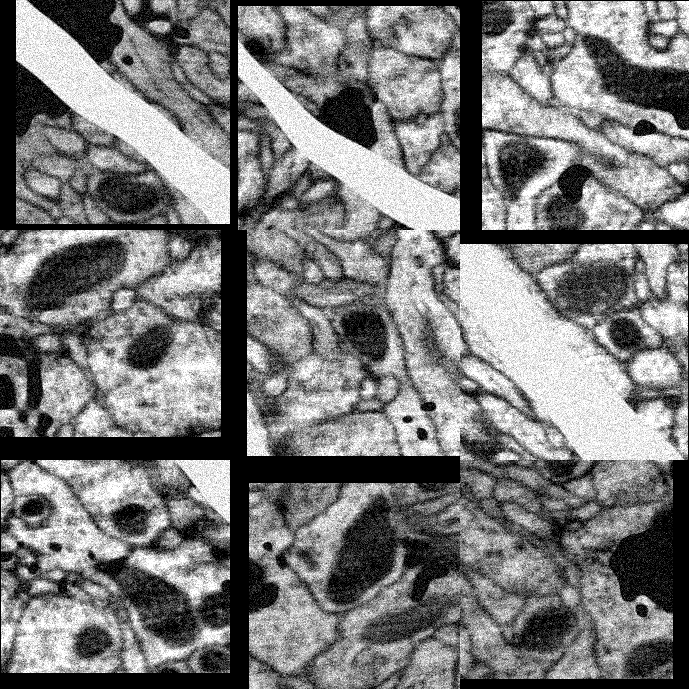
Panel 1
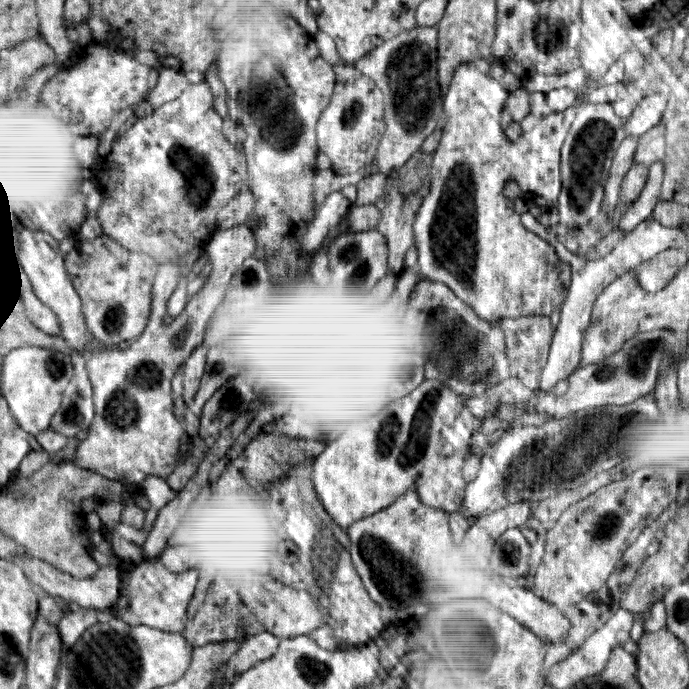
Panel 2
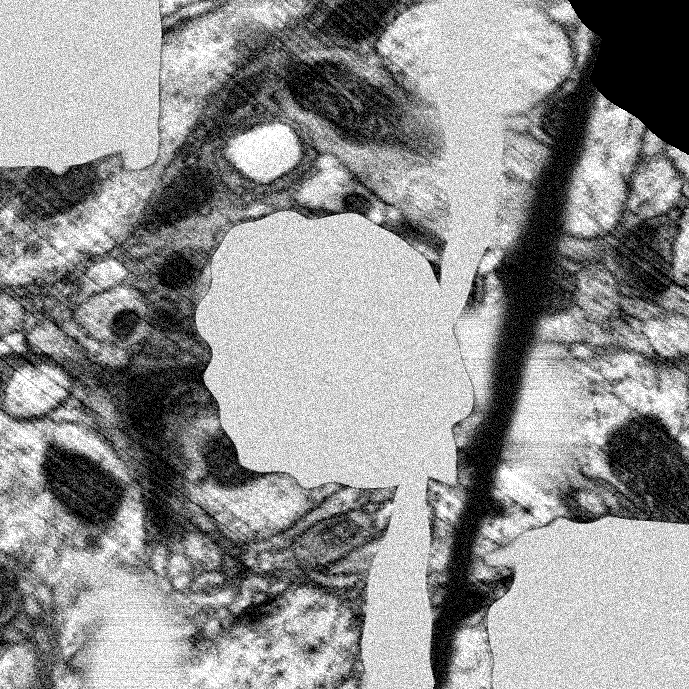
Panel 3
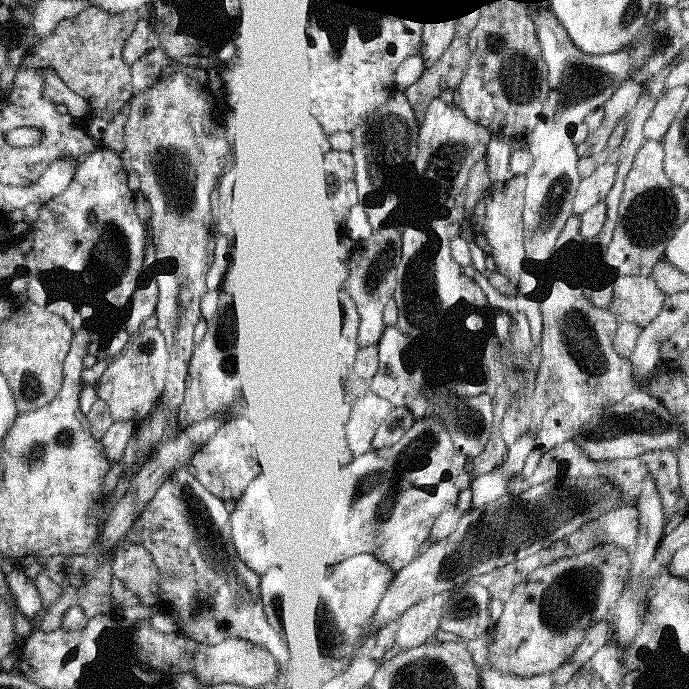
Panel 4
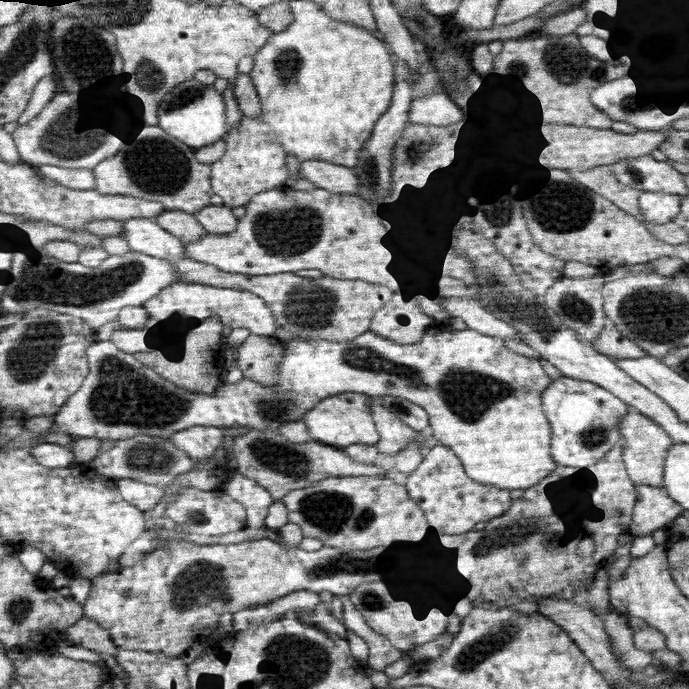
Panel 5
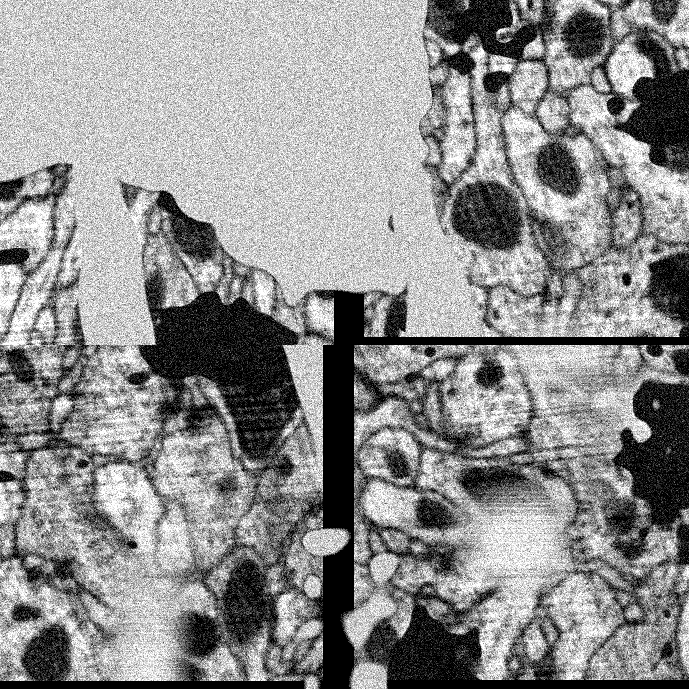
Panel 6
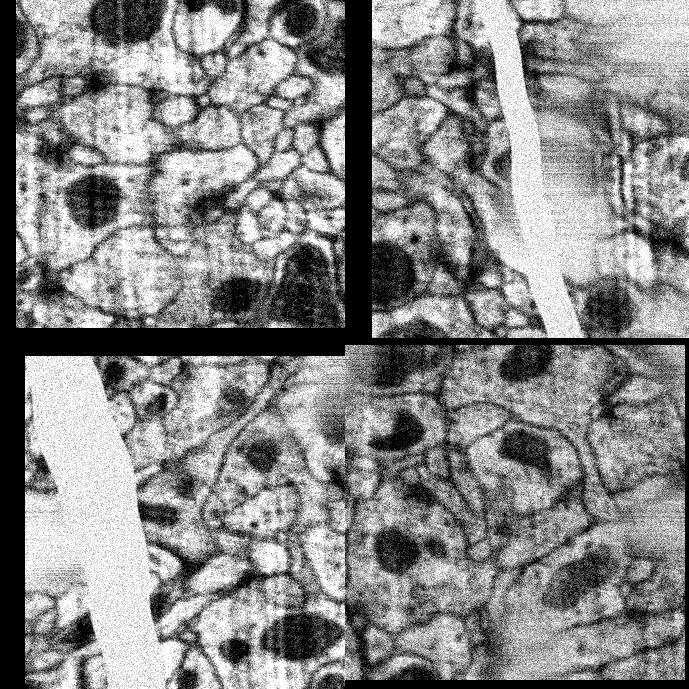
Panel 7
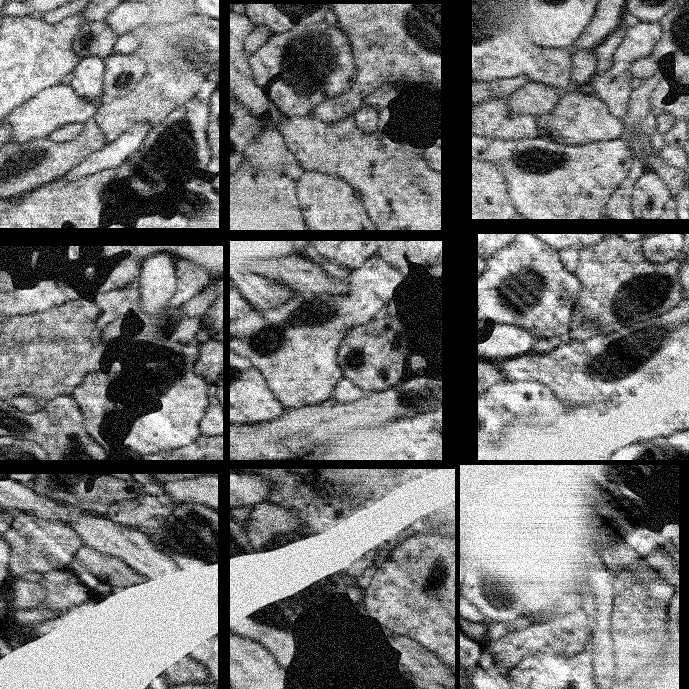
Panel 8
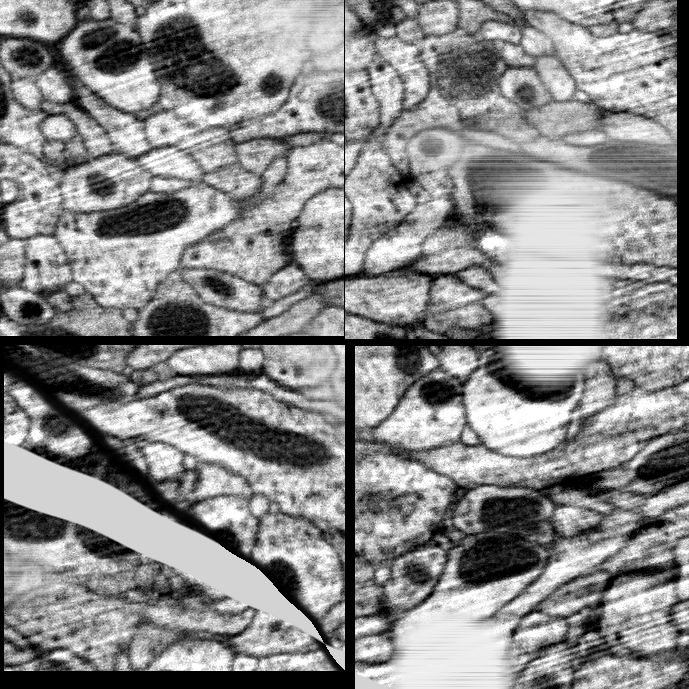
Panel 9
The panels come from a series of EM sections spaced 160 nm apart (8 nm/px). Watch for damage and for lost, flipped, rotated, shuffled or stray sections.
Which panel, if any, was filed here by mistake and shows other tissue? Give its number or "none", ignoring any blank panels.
3

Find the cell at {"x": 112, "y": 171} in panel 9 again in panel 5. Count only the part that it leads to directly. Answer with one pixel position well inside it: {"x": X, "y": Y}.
{"x": 184, "y": 225}

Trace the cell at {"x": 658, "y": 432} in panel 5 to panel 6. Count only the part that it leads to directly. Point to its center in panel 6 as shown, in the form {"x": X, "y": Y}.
{"x": 27, "y": 232}

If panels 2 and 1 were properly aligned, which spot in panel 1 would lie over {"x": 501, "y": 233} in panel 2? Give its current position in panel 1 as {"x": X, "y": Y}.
{"x": 688, "y": 42}

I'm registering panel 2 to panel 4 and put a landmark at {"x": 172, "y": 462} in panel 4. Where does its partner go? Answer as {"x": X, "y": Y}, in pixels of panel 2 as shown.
{"x": 269, "y": 403}

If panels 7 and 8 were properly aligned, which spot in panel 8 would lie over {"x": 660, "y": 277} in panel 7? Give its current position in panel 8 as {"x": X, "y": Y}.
{"x": 427, "y": 680}

